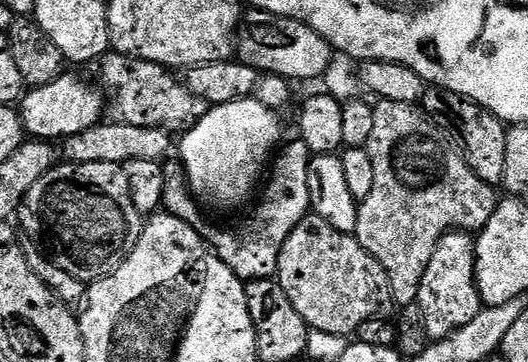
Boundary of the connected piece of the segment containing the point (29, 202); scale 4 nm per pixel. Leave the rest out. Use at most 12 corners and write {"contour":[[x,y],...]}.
{"contour":[[120,164],[56,165],[22,233],[76,282],[109,276],[144,215]]}

